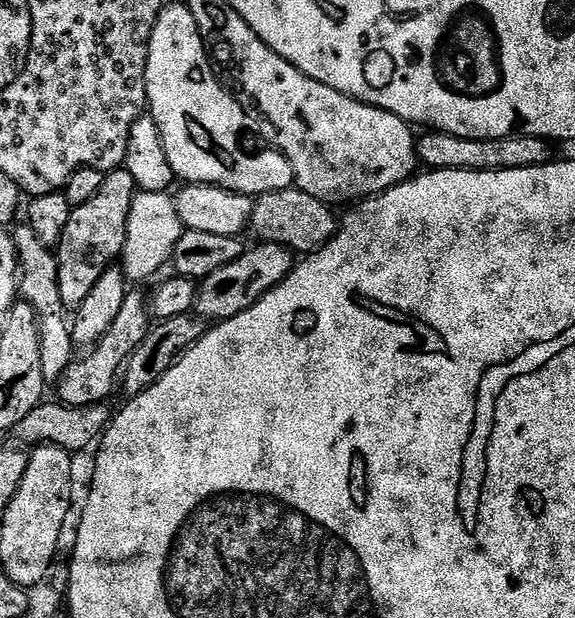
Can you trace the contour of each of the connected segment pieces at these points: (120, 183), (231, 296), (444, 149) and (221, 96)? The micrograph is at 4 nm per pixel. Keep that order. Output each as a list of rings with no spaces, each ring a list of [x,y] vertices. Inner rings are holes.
[[[121,166],[105,175],[102,186],[92,195],[90,202],[82,202],[82,206],[73,208],[55,253],[57,288],[65,309],[75,310],[94,282],[121,259],[123,243],[126,242],[127,218],[137,193],[134,178],[130,178],[127,170]]]
[[[263,242],[255,246],[257,248],[249,247],[237,260],[214,270],[214,274],[210,274],[205,280],[196,284],[194,312],[201,320],[219,322],[242,314],[292,272],[294,256],[289,249],[284,248],[281,244]]]
[[[429,131],[428,136],[420,136],[416,142],[416,154],[419,163],[425,169],[449,168],[450,170],[470,170],[471,172],[497,172],[498,170],[518,170],[519,168],[533,168],[539,164],[549,163],[554,152],[550,149],[549,141],[543,136],[525,136],[513,134],[494,138],[493,140],[479,140],[455,136],[449,132]]]
[[[165,3],[158,14],[156,25],[148,39],[148,65],[144,81],[148,95],[147,111],[158,126],[166,158],[170,158],[170,166],[181,181],[184,179],[188,184],[215,184],[217,188],[240,192],[243,196],[253,198],[293,187],[292,167],[279,150],[267,150],[268,152],[251,156],[240,149],[240,131],[244,124],[246,128],[246,117],[236,97],[218,79],[214,65],[204,51],[204,40],[200,36],[198,22],[194,22],[194,14],[190,14],[187,3]]]

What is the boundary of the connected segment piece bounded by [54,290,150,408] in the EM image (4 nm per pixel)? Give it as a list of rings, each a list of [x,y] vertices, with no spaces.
[[[129,291],[126,302],[122,302],[122,310],[118,318],[114,318],[114,324],[110,330],[87,354],[81,358],[73,359],[72,364],[64,371],[60,383],[55,385],[59,403],[71,408],[85,408],[91,404],[105,403],[115,388],[124,371],[124,365],[128,363],[130,354],[144,340],[150,329],[150,313],[146,307],[145,293]]]

